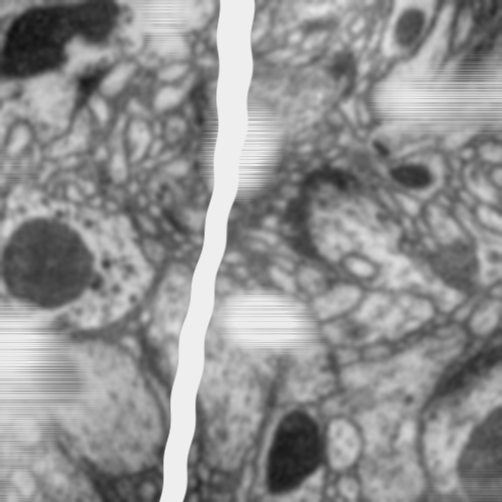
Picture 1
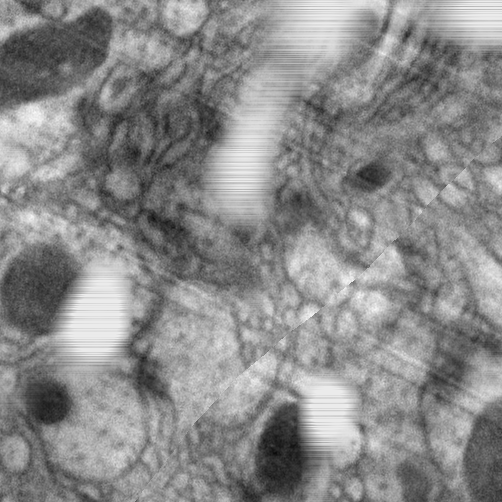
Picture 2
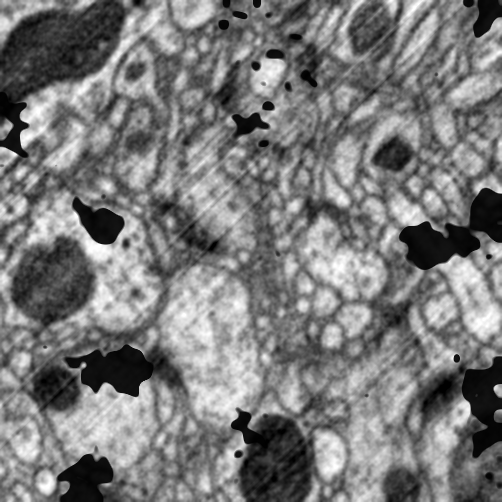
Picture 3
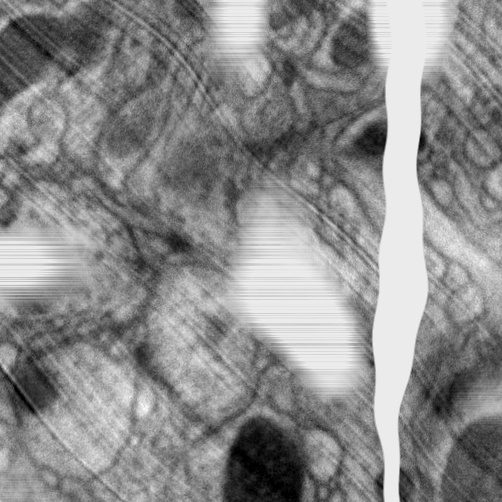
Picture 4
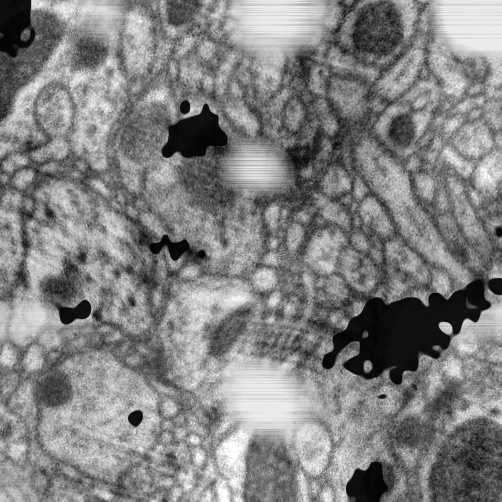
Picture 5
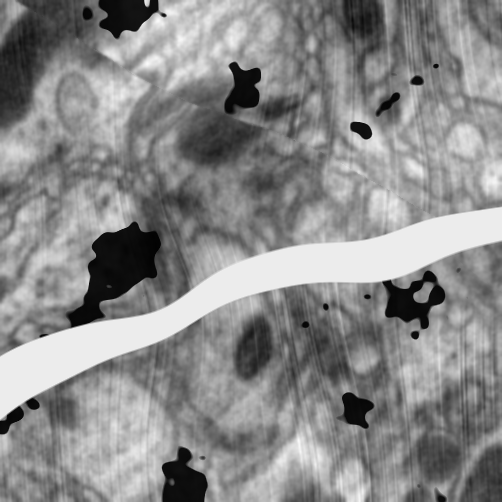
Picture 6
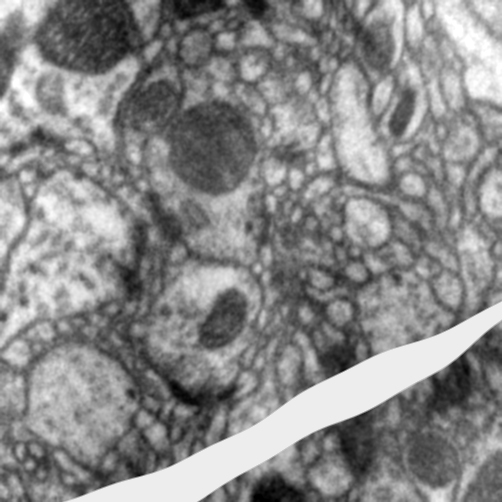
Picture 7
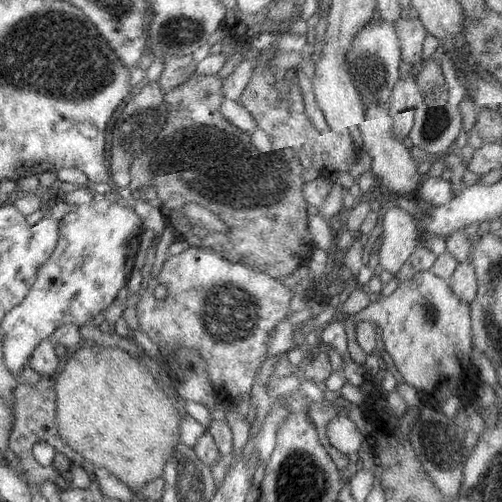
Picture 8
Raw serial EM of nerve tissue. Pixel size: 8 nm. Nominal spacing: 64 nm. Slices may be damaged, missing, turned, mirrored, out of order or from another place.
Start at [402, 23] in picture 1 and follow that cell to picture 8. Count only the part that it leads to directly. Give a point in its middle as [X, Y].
[372, 66]

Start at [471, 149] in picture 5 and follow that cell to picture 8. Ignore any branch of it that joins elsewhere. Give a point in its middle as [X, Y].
[491, 156]

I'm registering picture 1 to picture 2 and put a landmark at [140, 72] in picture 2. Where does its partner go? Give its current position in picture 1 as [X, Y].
[144, 63]

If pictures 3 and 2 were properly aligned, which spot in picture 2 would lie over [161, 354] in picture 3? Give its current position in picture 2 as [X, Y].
[147, 367]

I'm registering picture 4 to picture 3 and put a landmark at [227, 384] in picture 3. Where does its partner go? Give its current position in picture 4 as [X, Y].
[216, 384]

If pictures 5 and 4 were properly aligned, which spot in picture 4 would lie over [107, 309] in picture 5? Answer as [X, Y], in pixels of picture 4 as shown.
[85, 296]

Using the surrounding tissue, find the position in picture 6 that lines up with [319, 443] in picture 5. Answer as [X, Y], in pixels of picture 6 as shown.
[359, 476]

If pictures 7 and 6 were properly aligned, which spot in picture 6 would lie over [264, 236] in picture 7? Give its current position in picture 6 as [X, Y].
[267, 209]

